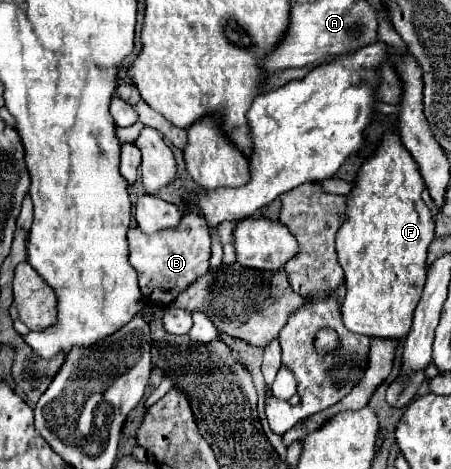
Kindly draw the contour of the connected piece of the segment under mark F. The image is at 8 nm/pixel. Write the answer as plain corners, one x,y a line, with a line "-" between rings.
385,134
379,150
363,162
353,192
347,202
347,216
337,232
337,254
339,264
345,270
347,294
341,306
343,324
353,334
363,334
369,338
389,338
401,340
409,334
413,312
421,300
425,274
427,274
427,250
435,238
435,222
431,210
425,206
421,192
425,182
419,168
405,146
399,142
397,134

